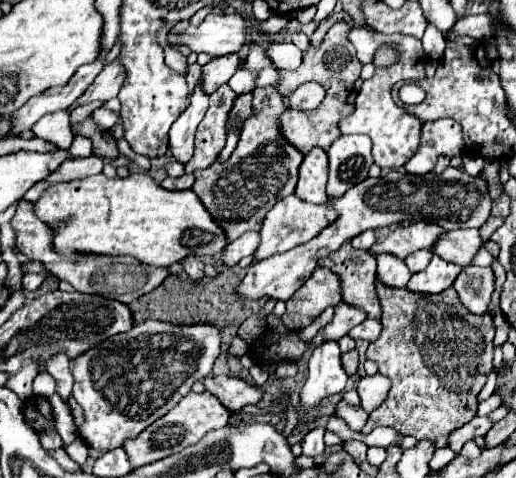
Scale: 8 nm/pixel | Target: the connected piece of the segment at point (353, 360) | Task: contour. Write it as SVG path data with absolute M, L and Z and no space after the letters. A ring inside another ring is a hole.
M350 351L350 353L342 353L342 365L344 365L344 369L346 369L346 373L348 375L352 375L352 373L356 373L356 369L358 369L358 351Z

